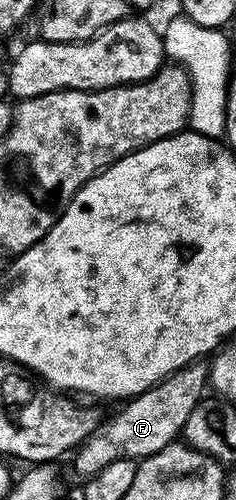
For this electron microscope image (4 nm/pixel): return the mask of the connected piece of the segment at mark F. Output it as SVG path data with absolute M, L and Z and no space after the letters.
M197 361L187 367L178 369L168 375L160 383L134 399L129 399L112 420L103 422L96 432L85 443L80 444L71 456L72 467L87 477L98 473L98 469L106 469L110 461L119 459L135 459L137 461L158 453L158 449L166 449L166 445L177 442L181 438L186 420L200 400L205 398L210 387L210 367L207 362Z

